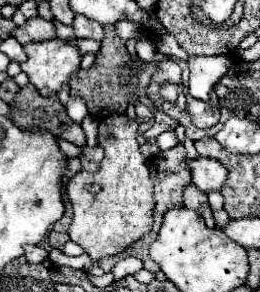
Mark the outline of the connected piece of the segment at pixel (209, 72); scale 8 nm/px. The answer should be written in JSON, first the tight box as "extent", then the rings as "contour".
{"extent":[189,56,231,100],"contour":[[[197,56],[189,58],[189,94],[197,100],[207,100],[209,92],[213,86],[227,74],[231,68],[231,58],[229,56]]]}

